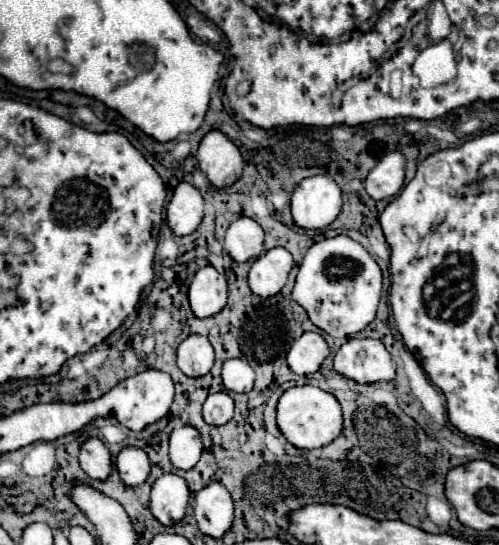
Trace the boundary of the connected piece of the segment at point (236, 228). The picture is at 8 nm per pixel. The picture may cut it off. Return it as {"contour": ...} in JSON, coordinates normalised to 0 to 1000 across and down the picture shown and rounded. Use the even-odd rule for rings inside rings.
{"contour":[[[479,398],[455,420],[447,457],[471,479],[495,479],[527,464],[527,424],[523,413],[499,398]]]}

